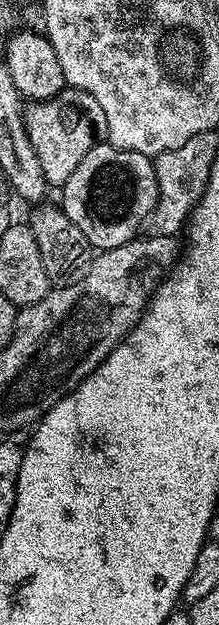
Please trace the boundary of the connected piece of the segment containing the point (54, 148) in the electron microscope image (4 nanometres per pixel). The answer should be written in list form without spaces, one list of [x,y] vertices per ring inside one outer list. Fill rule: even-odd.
[[[65,88],[57,96],[44,102],[30,103],[23,110],[25,132],[33,146],[45,180],[55,188],[62,188],[73,176],[77,164],[94,146],[100,145],[107,137],[107,121],[101,104],[84,90]]]

